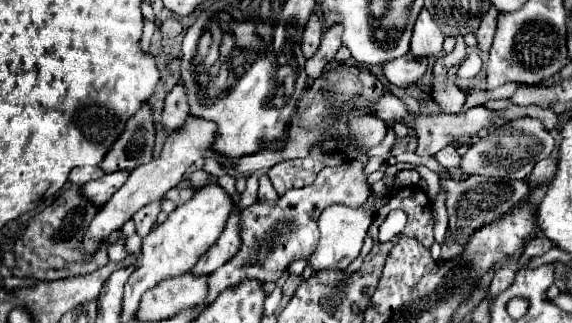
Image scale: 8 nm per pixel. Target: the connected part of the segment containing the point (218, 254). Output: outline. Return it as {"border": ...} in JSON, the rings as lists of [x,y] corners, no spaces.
{"border":[[[236,210],[230,216],[230,220],[226,222],[222,236],[200,256],[200,260],[192,268],[194,274],[212,274],[216,268],[224,266],[234,256],[234,252],[240,250],[240,246],[242,246],[242,238],[240,238],[242,226],[240,226],[240,222],[242,222],[240,210]]]}

